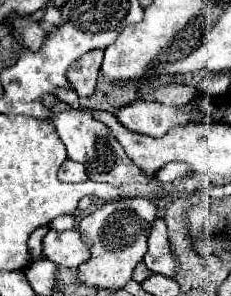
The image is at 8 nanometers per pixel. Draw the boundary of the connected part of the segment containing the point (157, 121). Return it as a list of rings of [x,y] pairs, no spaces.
[[[137,99],[115,111],[117,119],[135,133],[163,137],[173,125],[191,123],[193,109],[167,109],[167,105]]]

